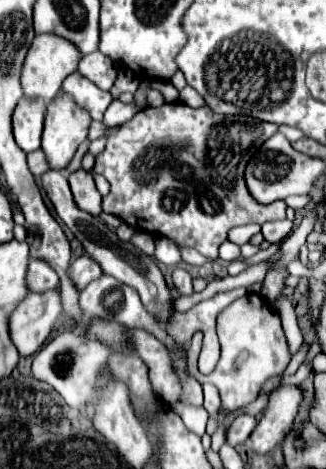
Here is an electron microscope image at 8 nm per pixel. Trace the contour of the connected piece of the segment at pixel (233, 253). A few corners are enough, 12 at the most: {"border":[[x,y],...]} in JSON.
{"border":[[225,241],[219,247],[223,261],[239,259],[239,245]]}

